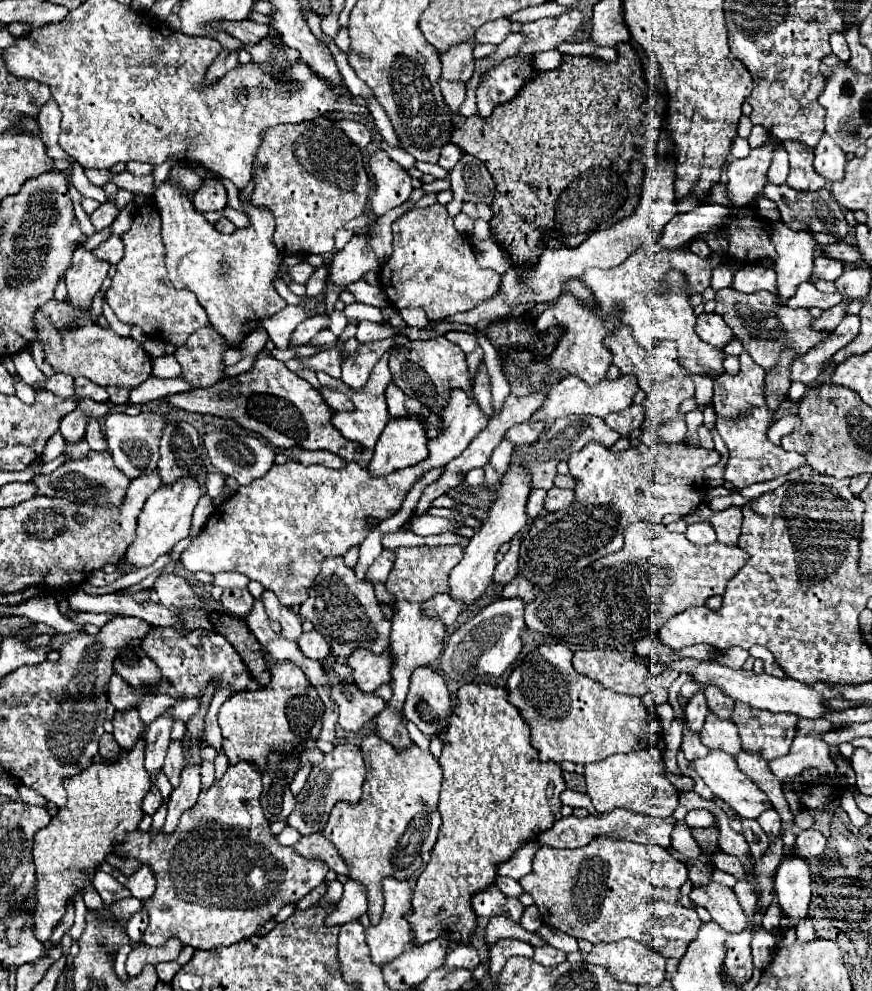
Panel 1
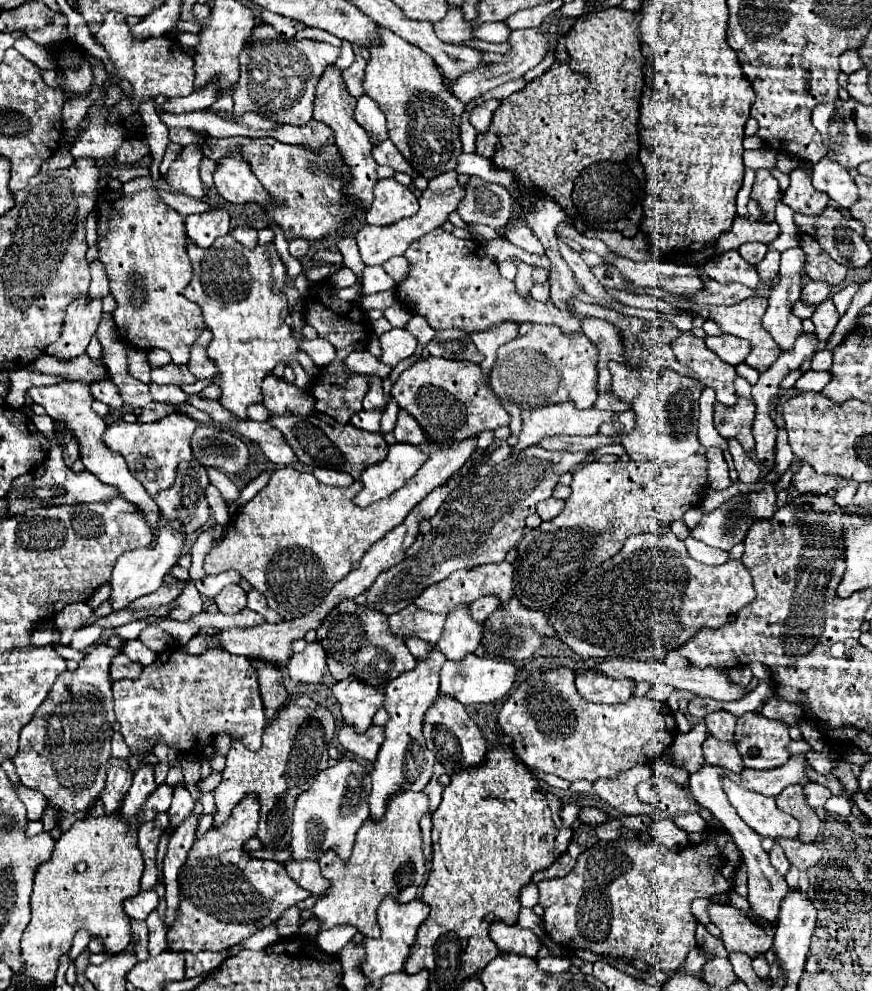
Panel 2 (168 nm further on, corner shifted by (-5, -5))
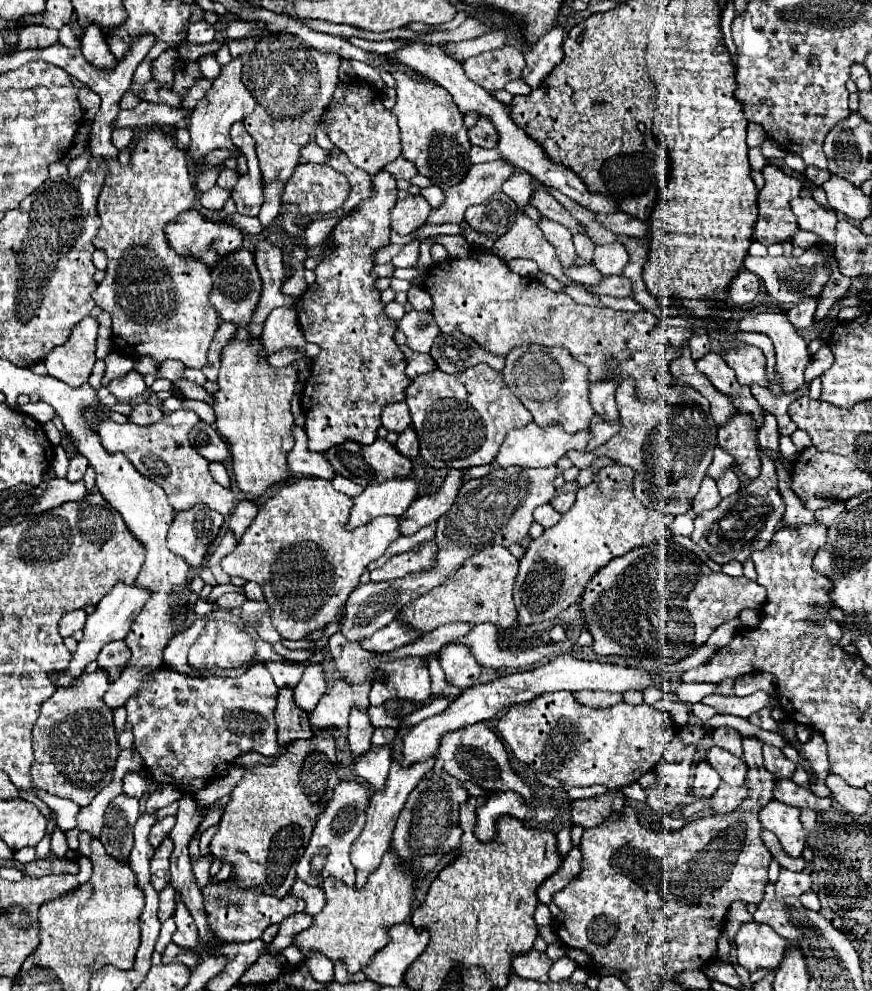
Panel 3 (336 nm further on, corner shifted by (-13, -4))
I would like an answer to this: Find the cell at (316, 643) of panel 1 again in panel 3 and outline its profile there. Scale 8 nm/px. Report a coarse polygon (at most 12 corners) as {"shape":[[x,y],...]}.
{"shape":[[307,665],[295,703],[311,713],[327,689],[323,665]]}

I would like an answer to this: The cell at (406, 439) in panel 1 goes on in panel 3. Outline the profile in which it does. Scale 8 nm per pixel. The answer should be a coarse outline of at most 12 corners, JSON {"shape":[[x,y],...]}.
{"shape":[[413,473],[385,479],[353,497],[347,527],[403,515],[419,485]]}

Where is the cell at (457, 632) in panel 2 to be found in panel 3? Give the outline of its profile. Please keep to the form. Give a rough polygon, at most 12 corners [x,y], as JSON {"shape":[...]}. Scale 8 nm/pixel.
{"shape":[[457,641],[439,651],[445,677],[459,689],[471,687],[481,665]]}

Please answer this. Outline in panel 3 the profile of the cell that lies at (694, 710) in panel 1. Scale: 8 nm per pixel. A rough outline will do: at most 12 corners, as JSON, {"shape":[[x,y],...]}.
{"shape":[[699,761],[693,773],[693,795],[711,797],[721,777]]}

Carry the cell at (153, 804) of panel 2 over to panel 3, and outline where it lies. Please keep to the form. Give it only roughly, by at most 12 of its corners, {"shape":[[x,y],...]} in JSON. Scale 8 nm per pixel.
{"shape":[[173,815],[161,819],[149,833],[151,845],[163,841],[175,825]]}

